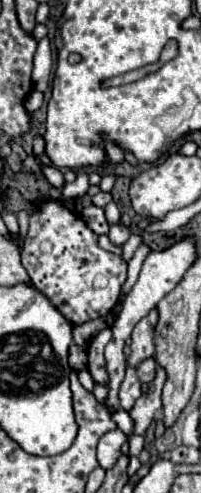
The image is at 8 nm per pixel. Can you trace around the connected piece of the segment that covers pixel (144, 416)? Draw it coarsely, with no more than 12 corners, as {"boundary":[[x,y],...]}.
{"boundary":[[157,367],[147,395],[141,395],[129,415],[135,421],[133,433],[143,435],[155,411],[161,409],[161,389],[167,379]]}

